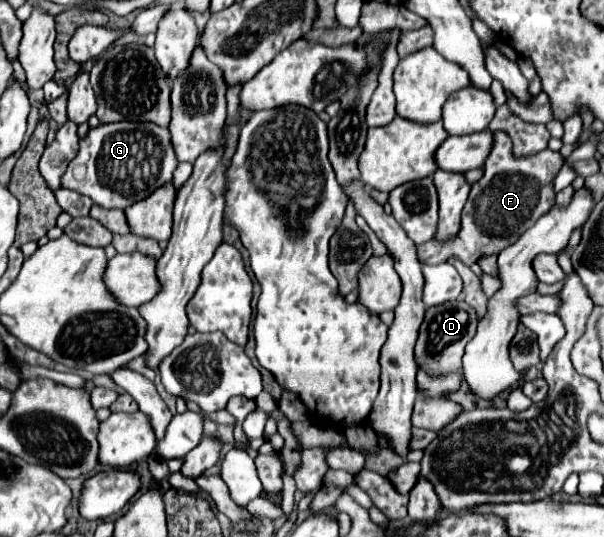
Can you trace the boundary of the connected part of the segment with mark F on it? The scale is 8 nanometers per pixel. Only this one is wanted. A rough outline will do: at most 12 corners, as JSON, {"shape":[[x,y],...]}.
{"shape":[[495,133],[451,243],[421,263],[465,265],[515,243],[555,205],[565,159],[515,157]]}

